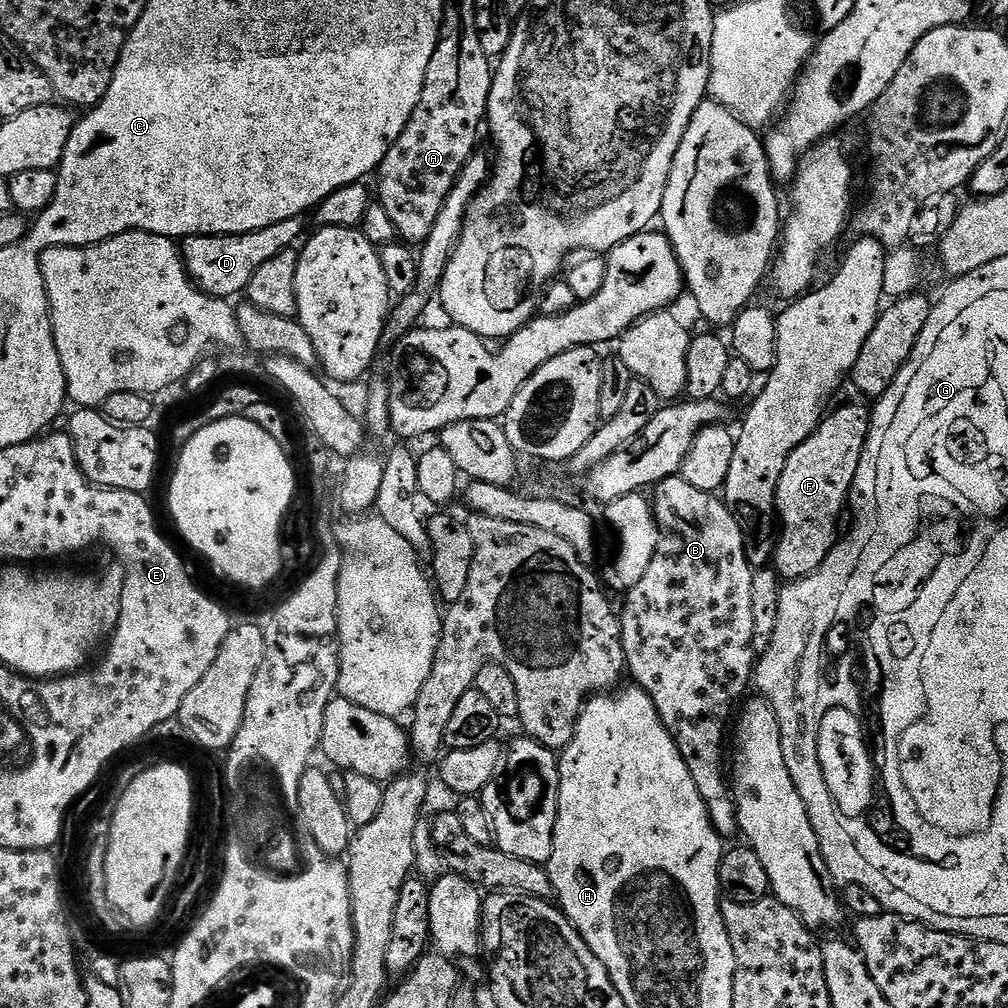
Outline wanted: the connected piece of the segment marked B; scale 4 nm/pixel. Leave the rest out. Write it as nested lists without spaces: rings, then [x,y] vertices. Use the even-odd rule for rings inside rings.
[[[681,475],[666,478],[662,483],[655,485],[654,491],[650,496],[652,502],[652,513],[656,520],[656,545],[653,550],[650,564],[646,566],[646,574],[642,574],[642,582],[638,586],[627,589],[624,600],[624,612],[619,613],[620,618],[620,637],[622,638],[622,650],[624,651],[624,662],[627,671],[632,672],[635,687],[641,688],[654,702],[666,730],[674,738],[674,742],[680,748],[682,758],[690,770],[690,778],[694,778],[694,786],[698,786],[698,794],[702,794],[702,802],[706,802],[708,816],[712,819],[714,830],[721,838],[736,836],[740,830],[740,823],[736,817],[736,801],[732,799],[732,790],[729,777],[724,777],[724,727],[733,719],[732,703],[735,700],[745,699],[744,691],[748,684],[754,680],[754,665],[758,660],[758,652],[752,649],[752,639],[756,636],[756,592],[752,589],[752,575],[754,569],[748,560],[748,549],[746,547],[746,537],[744,529],[728,505],[724,503],[719,495],[700,490],[692,486],[690,482],[683,479]]]

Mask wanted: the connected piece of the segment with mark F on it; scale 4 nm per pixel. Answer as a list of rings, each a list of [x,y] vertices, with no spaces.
[[[860,404],[835,408],[820,421],[816,433],[786,458],[786,470],[782,470],[782,478],[778,478],[776,514],[779,527],[784,529],[778,532],[774,565],[788,582],[801,580],[818,570],[826,554],[836,545],[836,527],[840,524],[840,515],[845,515],[848,495],[862,462],[870,423],[869,409]]]

